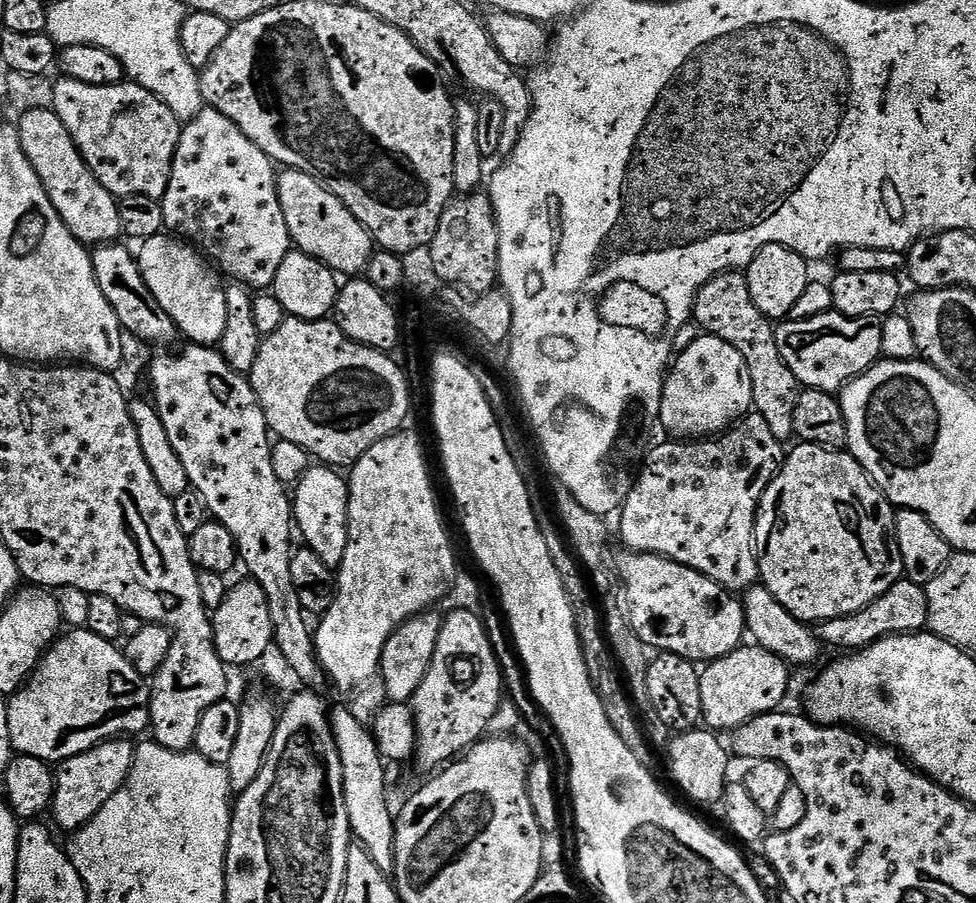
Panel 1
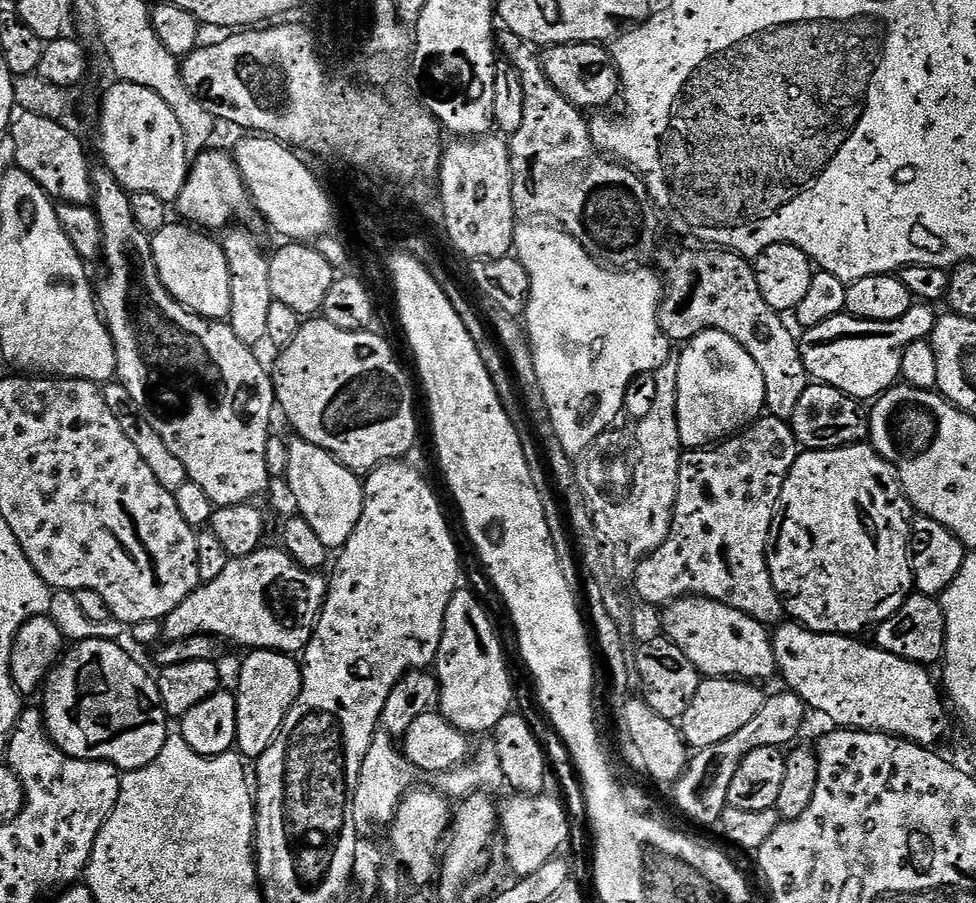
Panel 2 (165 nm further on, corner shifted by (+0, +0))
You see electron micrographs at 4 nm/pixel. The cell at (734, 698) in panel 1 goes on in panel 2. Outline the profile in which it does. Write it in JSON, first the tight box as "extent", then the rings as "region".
{"extent":[678,678,766,750],"region":[[[704,678],[698,686],[698,694],[694,694],[694,702],[690,702],[690,710],[678,721],[680,732],[689,749],[699,750],[706,746],[714,746],[714,742],[722,742],[722,738],[730,738],[730,734],[742,730],[754,719],[754,714],[762,710],[766,699],[759,683],[751,680],[735,678]]]}

